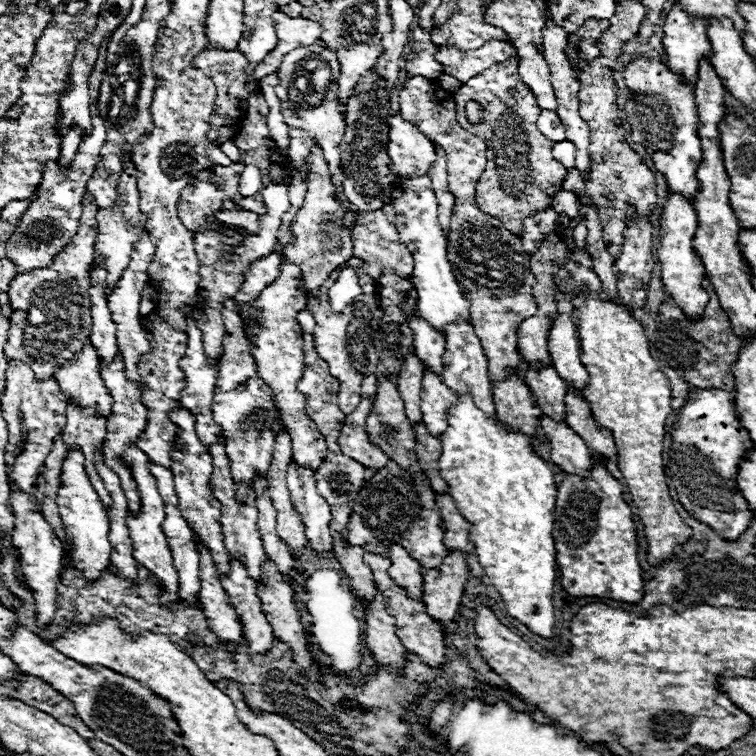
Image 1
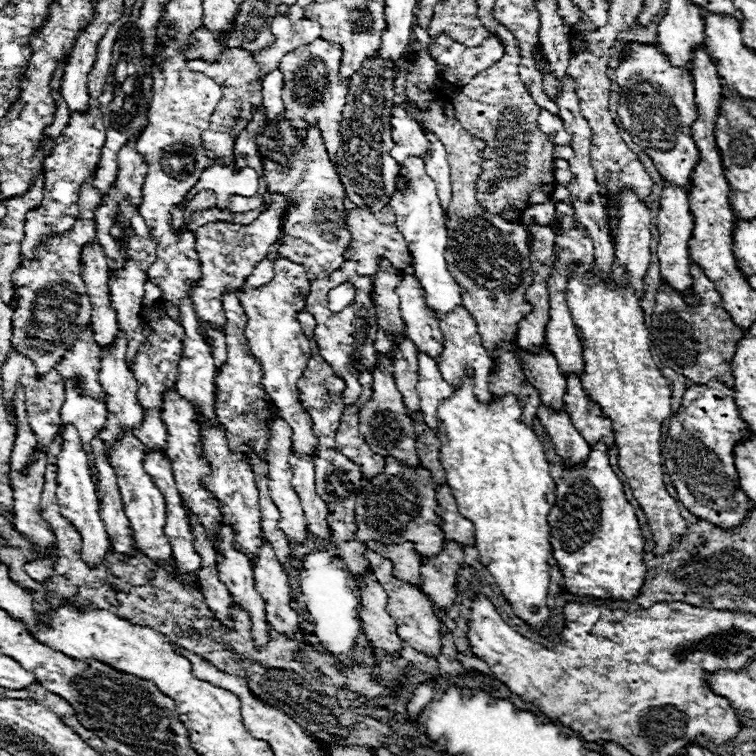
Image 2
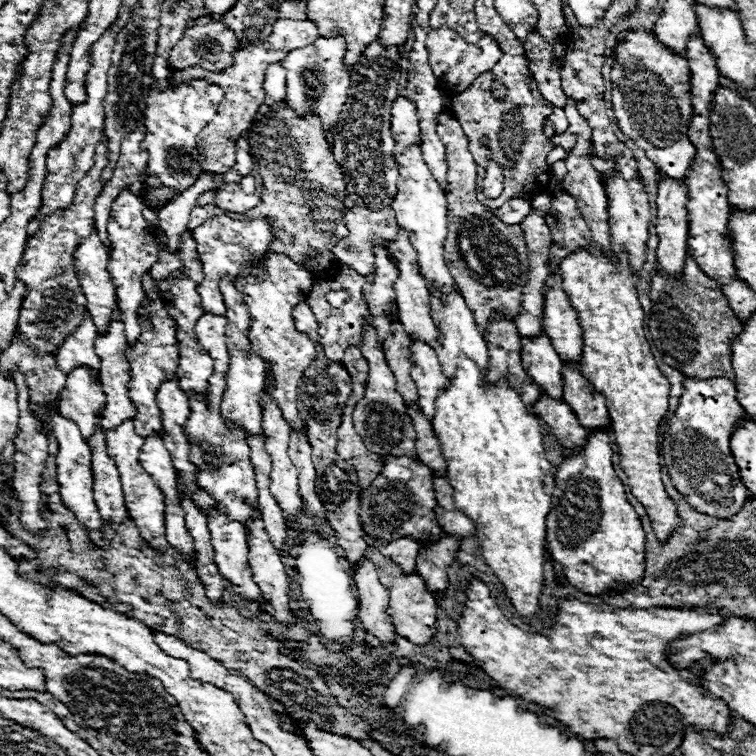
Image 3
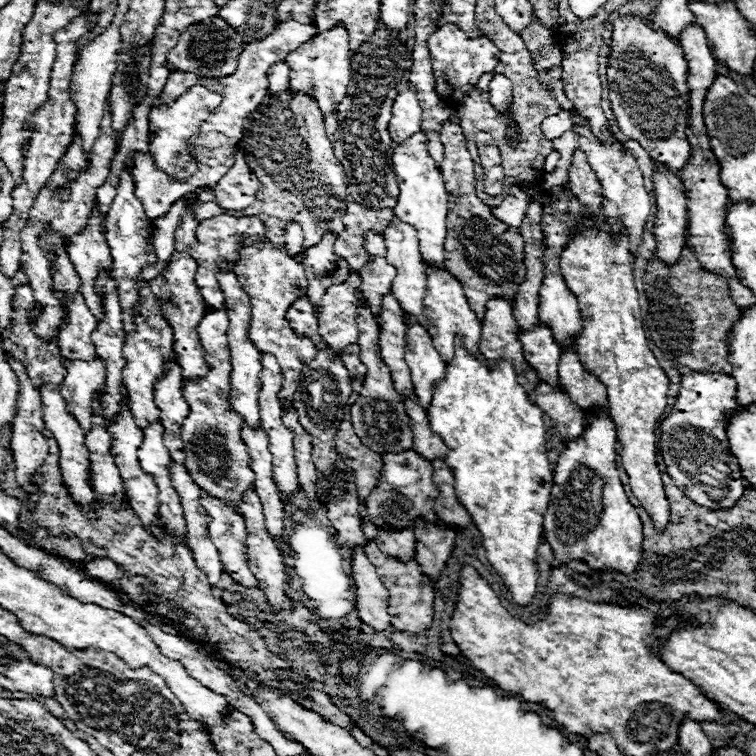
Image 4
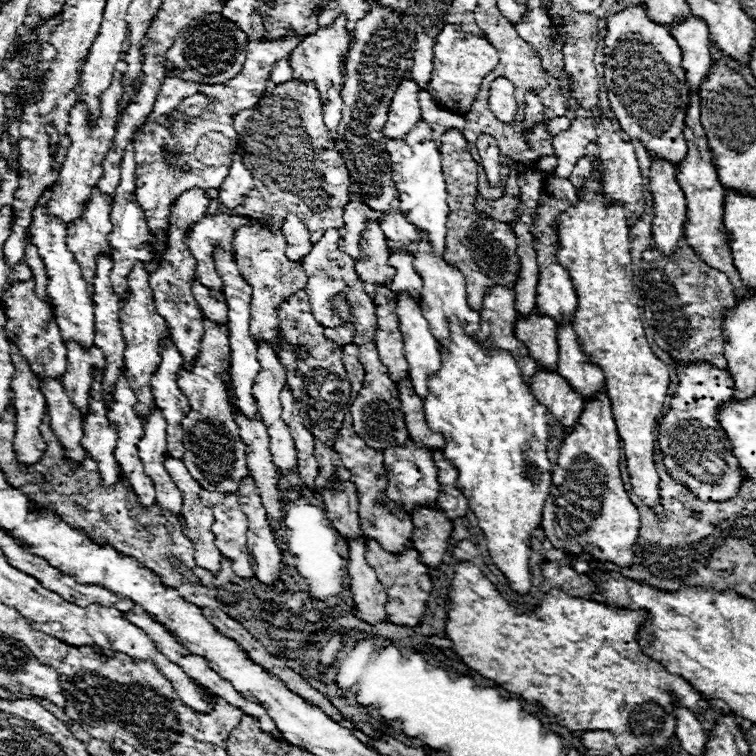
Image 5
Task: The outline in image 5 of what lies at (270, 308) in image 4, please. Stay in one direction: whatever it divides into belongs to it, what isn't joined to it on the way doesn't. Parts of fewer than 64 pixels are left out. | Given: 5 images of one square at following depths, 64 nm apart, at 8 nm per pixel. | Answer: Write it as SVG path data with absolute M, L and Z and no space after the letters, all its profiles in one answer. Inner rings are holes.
M250 218L250 220L256 220L256 224L236 228L232 248L234 248L236 262L240 266L242 276L252 286L252 336L256 340L262 338L264 342L268 342L274 348L274 352L278 352L280 346L278 346L276 308L284 298L292 296L298 290L304 290L308 278L306 278L306 272L300 262L290 262L284 256L286 242L284 242L282 232L258 228L260 220L258 218Z

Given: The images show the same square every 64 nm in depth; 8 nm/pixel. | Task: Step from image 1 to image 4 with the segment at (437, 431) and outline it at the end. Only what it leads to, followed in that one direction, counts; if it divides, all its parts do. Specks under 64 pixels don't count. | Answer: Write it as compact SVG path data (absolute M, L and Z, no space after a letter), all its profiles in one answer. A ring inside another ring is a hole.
M404 314L406 322L406 362L412 372L414 394L420 400L422 408L428 408L432 400L432 384L442 380L444 362L432 344L432 336L420 326L416 316Z

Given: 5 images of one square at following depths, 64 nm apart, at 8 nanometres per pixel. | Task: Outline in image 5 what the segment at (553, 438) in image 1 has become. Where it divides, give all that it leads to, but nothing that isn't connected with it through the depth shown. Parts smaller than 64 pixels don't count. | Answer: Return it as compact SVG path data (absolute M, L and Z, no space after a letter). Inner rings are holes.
M538 366L538 372L532 376L530 386L540 404L544 404L556 416L564 430L570 430L576 424L584 408L584 400L580 394L576 394L568 380L564 380L558 372Z

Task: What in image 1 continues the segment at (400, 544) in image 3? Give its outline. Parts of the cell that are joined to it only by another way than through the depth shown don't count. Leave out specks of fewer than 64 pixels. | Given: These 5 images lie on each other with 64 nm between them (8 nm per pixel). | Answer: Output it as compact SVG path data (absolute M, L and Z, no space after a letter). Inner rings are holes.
M366 544L366 552L376 552L382 554L384 558L390 558L390 576L396 584L408 590L412 598L422 598L422 574L420 574L420 564L414 560L404 546L392 544L392 546L382 546L382 544Z

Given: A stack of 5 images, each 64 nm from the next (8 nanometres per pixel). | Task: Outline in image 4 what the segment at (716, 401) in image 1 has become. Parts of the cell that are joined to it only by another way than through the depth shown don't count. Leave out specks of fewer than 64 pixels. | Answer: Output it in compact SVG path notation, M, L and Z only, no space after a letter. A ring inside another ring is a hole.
M718 372L680 374L680 392L670 414L660 424L660 454L674 484L700 506L730 508L742 496L746 480L730 452L724 416L738 408L736 382Z

